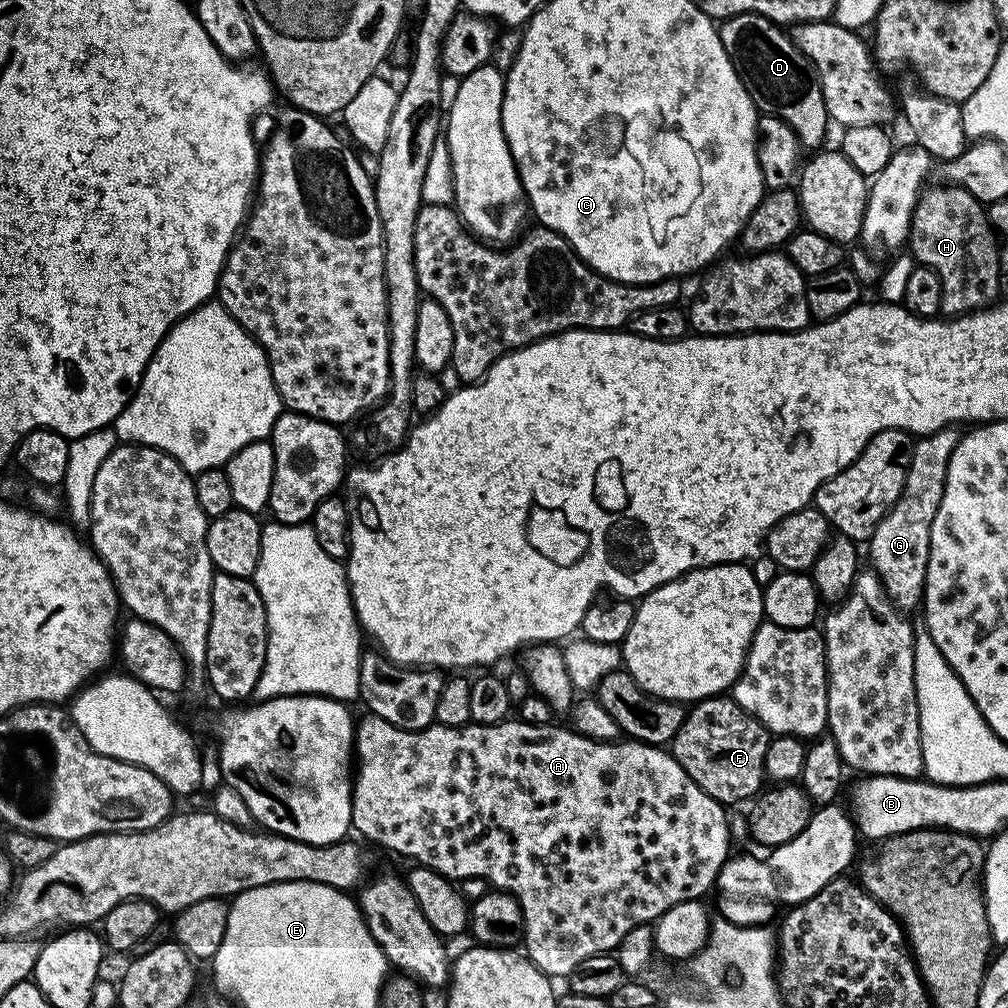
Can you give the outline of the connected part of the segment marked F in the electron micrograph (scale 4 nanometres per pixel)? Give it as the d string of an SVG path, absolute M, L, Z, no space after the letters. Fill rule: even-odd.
M720 698L717 700L695 701L687 709L684 725L678 730L678 734L674 734L670 751L672 757L682 766L682 770L686 770L686 774L690 774L690 778L694 778L694 782L702 791L710 794L710 798L714 798L720 804L731 806L731 804L740 804L743 800L749 799L748 801L751 801L761 791L762 785L760 783L765 783L766 780L764 763L766 762L766 750L768 749L770 733L745 708L740 707L735 702L725 700ZM716 708L720 712L724 712L724 725L717 732Z

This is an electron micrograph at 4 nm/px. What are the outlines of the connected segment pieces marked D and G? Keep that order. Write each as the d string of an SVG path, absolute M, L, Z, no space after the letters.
M747 12L737 16L729 16L718 28L720 41L738 74L738 78L744 82L750 98L756 103L757 109L765 116L777 116L782 122L794 130L794 134L799 138L801 145L805 149L816 150L821 147L824 135L828 132L830 121L826 102L822 98L822 86L820 79L816 76L816 68L798 50L798 46L792 41L791 35L781 25L774 23L768 16L763 16L757 12Z
M955 427L921 436L913 443L902 494L876 523L876 529L866 541L868 556L872 559L871 571L879 578L884 595L901 610L921 607L930 554L930 530L934 514L938 514L938 506L942 502L950 458L957 443L958 432Z

